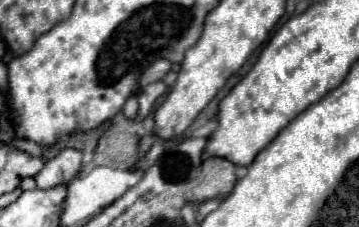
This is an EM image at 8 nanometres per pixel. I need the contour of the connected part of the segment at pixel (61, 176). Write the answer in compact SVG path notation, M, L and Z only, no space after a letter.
M61 149L53 159L45 161L45 167L35 175L39 189L53 189L57 185L69 185L73 177L81 173L83 153L77 149Z

